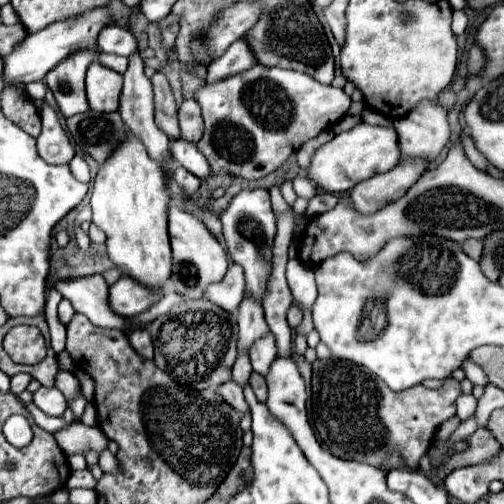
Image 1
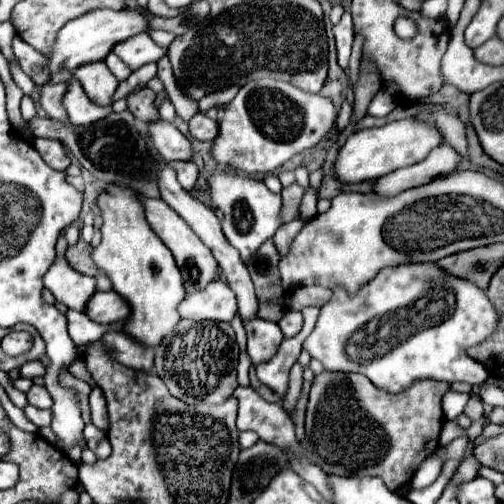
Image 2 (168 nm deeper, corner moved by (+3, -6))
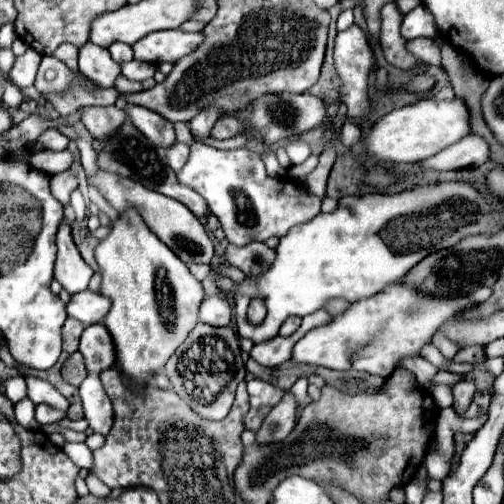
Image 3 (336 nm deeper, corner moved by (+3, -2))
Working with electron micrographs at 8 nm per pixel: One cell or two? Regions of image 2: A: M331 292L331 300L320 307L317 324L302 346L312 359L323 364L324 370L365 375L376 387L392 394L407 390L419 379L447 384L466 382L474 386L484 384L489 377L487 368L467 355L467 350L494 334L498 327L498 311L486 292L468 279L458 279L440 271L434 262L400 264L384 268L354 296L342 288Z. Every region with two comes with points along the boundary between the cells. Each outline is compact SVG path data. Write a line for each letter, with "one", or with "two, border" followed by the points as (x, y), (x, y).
A: one

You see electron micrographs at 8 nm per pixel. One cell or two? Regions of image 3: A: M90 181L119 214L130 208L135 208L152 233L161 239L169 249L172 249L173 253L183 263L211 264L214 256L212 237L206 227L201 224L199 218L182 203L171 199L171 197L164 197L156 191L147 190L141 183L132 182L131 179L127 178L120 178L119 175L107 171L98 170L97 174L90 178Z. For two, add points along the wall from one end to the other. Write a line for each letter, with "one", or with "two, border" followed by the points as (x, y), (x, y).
A: one

